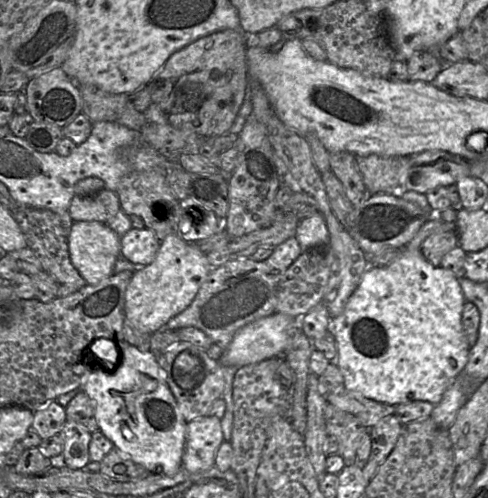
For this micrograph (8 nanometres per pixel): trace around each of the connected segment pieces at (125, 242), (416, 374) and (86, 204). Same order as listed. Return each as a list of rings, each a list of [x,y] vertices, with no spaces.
[[[132,228],[120,237],[120,254],[136,266],[143,267],[153,262],[160,244],[152,230]]]
[[[430,217],[401,254],[385,266],[369,266],[341,315],[330,319],[328,330],[337,342],[338,366],[346,389],[381,403],[397,405],[412,401],[429,401],[436,405],[468,362],[470,347],[462,325],[466,302],[459,279],[449,270],[435,267],[421,253],[423,241],[431,234],[455,230],[455,222]]]
[[[104,188],[92,195],[75,195],[68,211],[74,222],[98,221],[107,224],[120,210],[117,194]]]

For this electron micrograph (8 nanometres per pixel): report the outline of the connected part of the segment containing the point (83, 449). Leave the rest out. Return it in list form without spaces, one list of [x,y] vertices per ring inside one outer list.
[[[66,420],[61,432],[62,457],[65,466],[72,469],[83,469],[89,462],[90,433],[83,425]]]

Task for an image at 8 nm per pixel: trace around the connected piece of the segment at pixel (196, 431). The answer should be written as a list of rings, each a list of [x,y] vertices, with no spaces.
[[[205,415],[187,422],[182,467],[198,473],[215,466],[215,455],[223,441],[221,419]]]

